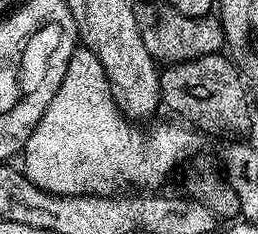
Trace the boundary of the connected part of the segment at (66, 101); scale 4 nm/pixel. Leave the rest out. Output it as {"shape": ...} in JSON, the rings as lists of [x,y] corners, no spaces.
{"shape":[[[78,49],[68,63],[60,89],[56,89],[56,97],[52,97],[48,109],[44,109],[44,117],[40,117],[32,137],[28,137],[20,155],[21,166],[39,189],[59,197],[113,196],[117,192],[114,190],[125,183],[135,183],[138,189],[158,189],[166,175],[172,174],[185,159],[192,158],[198,151],[198,135],[189,126],[172,122],[158,123],[149,132],[142,128],[145,126],[131,122],[119,111],[100,61],[87,49]]]}

